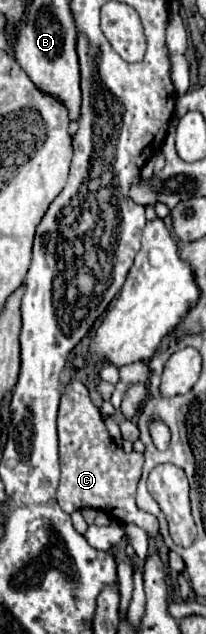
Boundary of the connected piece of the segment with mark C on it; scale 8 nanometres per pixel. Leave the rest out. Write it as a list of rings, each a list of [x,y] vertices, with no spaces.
[[[70,381],[60,397],[58,411],[58,443],[60,443],[60,469],[62,479],[56,493],[62,511],[72,513],[76,509],[98,509],[122,525],[134,523],[150,537],[158,533],[158,519],[136,507],[136,485],[142,475],[144,455],[124,453],[112,441],[106,431],[100,409],[90,401],[88,389],[80,381]]]

